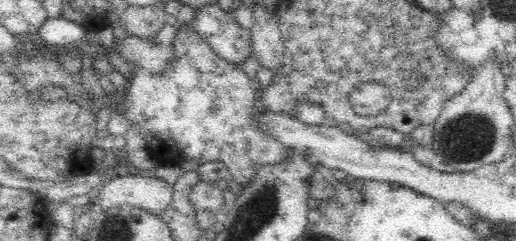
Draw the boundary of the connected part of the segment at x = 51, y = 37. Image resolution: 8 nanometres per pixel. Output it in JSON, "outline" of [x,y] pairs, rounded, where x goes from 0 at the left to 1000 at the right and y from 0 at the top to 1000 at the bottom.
{"outline":[[[118,66],[85,83],[74,116],[70,158],[89,183],[105,191],[140,191],[157,174],[159,149],[171,133],[163,104],[140,91]]]}

